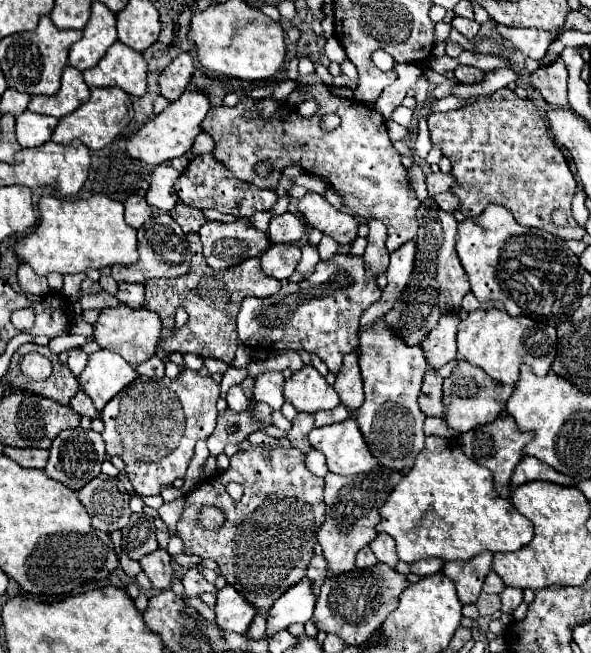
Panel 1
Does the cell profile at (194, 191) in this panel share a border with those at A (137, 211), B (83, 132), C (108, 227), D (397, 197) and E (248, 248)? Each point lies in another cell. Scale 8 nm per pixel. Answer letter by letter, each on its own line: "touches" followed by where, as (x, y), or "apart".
A: apart
B: apart
C: apart
D: touches (236, 176)
E: touches (243, 216)

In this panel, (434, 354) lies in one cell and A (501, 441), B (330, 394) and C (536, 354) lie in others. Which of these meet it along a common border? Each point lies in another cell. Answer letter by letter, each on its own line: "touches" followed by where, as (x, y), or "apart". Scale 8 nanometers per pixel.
A: apart
B: apart
C: touches (456, 335)

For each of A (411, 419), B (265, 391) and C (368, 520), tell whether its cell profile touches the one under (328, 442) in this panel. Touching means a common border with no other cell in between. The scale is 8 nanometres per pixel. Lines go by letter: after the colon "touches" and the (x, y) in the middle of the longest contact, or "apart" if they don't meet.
A: touches (366, 442)
B: apart
C: touches (353, 475)

